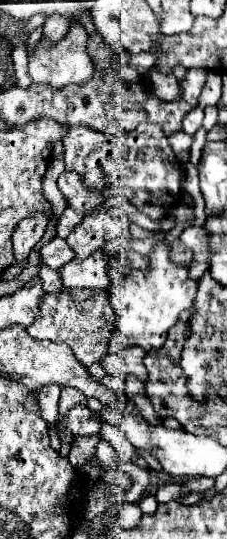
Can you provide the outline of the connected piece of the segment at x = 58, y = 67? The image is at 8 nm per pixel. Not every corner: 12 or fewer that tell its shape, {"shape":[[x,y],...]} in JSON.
{"shape":[[87,31],[41,39],[29,55],[33,83],[61,89],[93,75]]}

